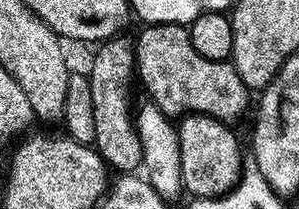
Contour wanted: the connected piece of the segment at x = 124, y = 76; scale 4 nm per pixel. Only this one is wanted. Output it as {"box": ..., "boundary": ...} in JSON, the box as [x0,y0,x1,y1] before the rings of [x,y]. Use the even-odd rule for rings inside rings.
{"box":[90,39,144,175],"boundary":[[[113,39],[103,42],[96,53],[90,80],[94,99],[94,127],[96,139],[94,148],[104,161],[120,175],[132,175],[143,166],[144,148],[136,130],[134,105],[132,109],[132,81],[137,80],[136,50],[133,42]]]}

